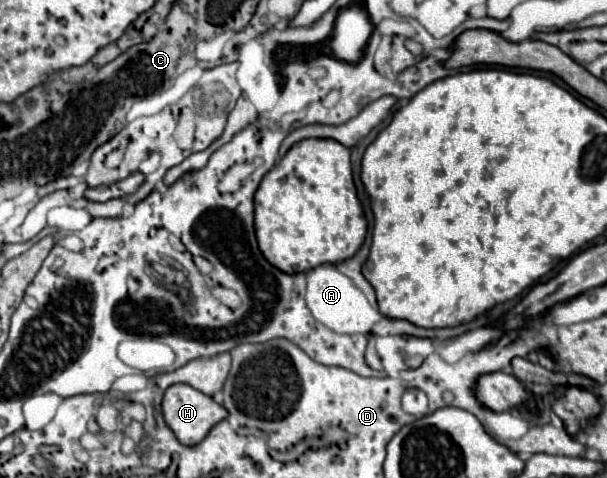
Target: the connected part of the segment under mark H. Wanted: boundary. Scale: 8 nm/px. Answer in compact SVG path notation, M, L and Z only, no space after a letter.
M173 384L173 386L169 386L165 390L165 394L163 394L161 408L163 408L163 418L165 418L167 426L173 430L177 440L181 444L185 444L185 446L199 444L207 436L207 432L227 416L227 410L221 404L217 404L211 396L191 388L189 384Z

